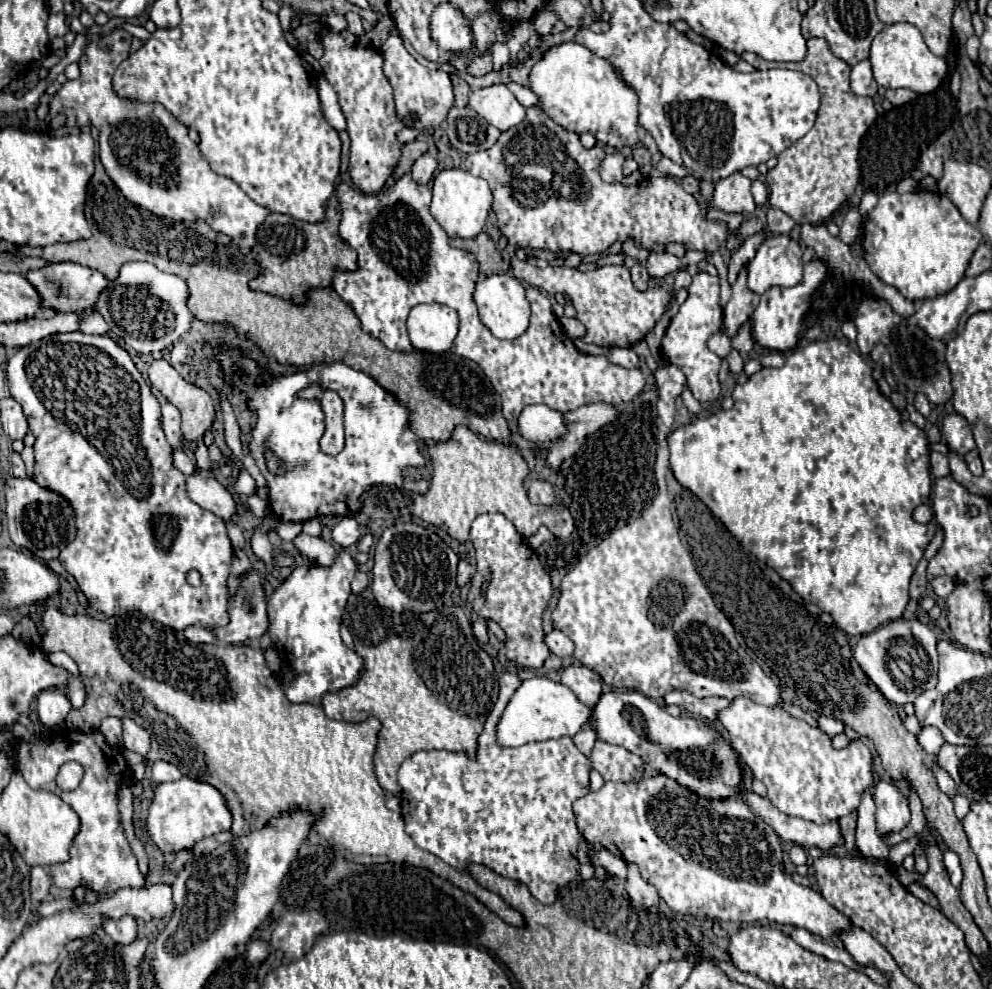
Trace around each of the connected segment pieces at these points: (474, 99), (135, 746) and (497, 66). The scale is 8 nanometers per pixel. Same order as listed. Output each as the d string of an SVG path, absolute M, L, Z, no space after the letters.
M491 84L487 88L473 90L469 96L469 106L501 132L517 126L525 118L525 108L505 84Z
M125 718L123 720L123 746L137 754L147 754L151 748L151 734L145 728L137 726L137 722L133 722L131 718Z
M496 42L491 50L493 58L493 70L499 71L509 61L509 49L507 43Z

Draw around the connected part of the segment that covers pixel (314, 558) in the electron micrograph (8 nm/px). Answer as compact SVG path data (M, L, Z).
M301 532L301 534L297 534L297 538L293 540L293 544L295 544L295 548L297 548L303 556L307 556L311 562L321 564L321 566L331 566L331 564L333 564L335 554L329 552L329 550L331 550L331 544L327 544L325 540L321 540L321 538L311 538L311 536L307 536L305 532Z

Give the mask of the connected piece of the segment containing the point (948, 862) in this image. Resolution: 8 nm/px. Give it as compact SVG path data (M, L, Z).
M943 850L943 862L945 862L945 868L949 872L949 878L953 880L955 886L959 886L963 874L961 874L961 864L959 864L957 854L953 854L953 850Z

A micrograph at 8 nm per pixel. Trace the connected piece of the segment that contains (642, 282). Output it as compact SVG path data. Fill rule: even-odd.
M635 264L633 268L631 268L631 278L633 278L633 286L637 288L637 290L647 290L649 288L649 274L647 274L647 270L645 270L645 264Z

